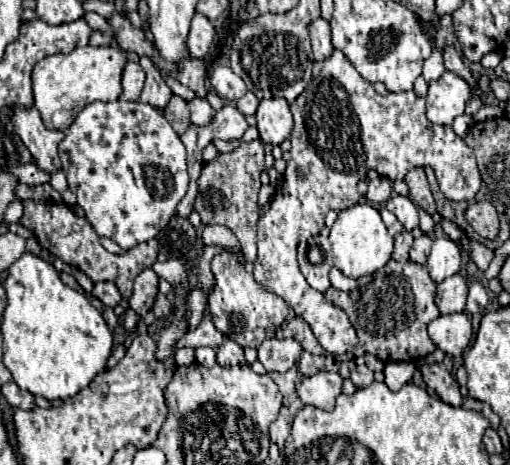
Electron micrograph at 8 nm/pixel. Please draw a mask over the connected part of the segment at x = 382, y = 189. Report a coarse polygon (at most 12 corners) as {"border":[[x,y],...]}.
{"border":[[388,178],[368,182],[366,198],[372,204],[382,204],[392,194]]}

